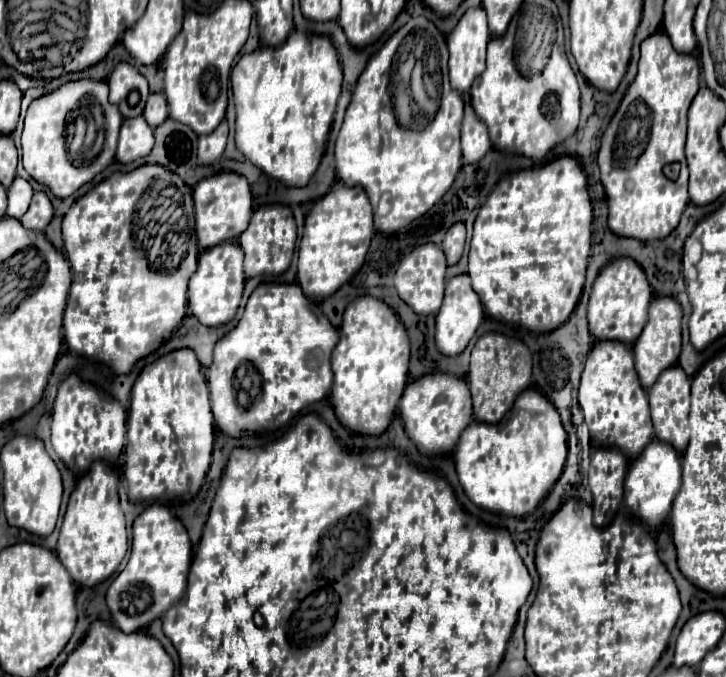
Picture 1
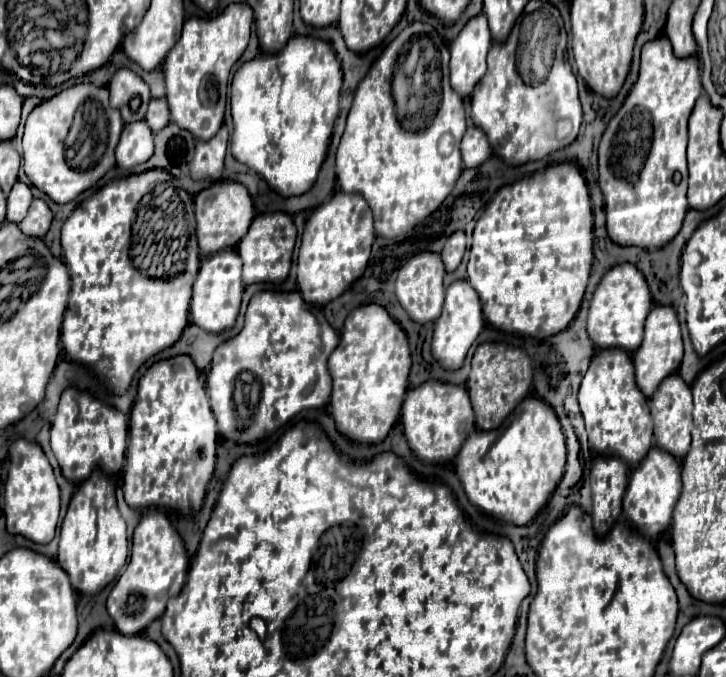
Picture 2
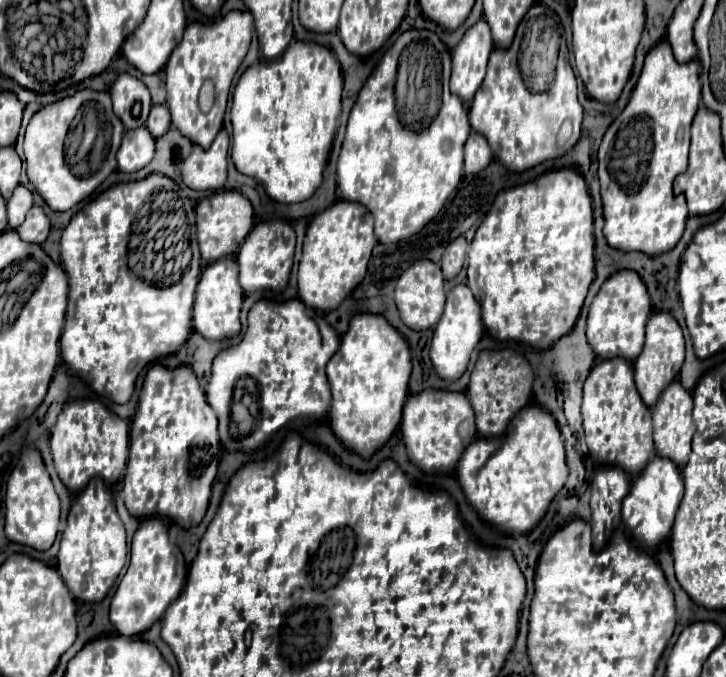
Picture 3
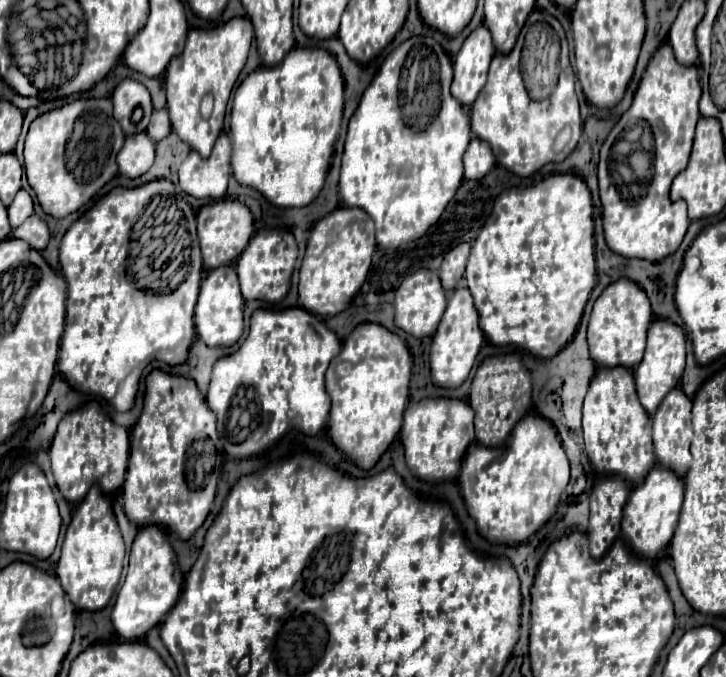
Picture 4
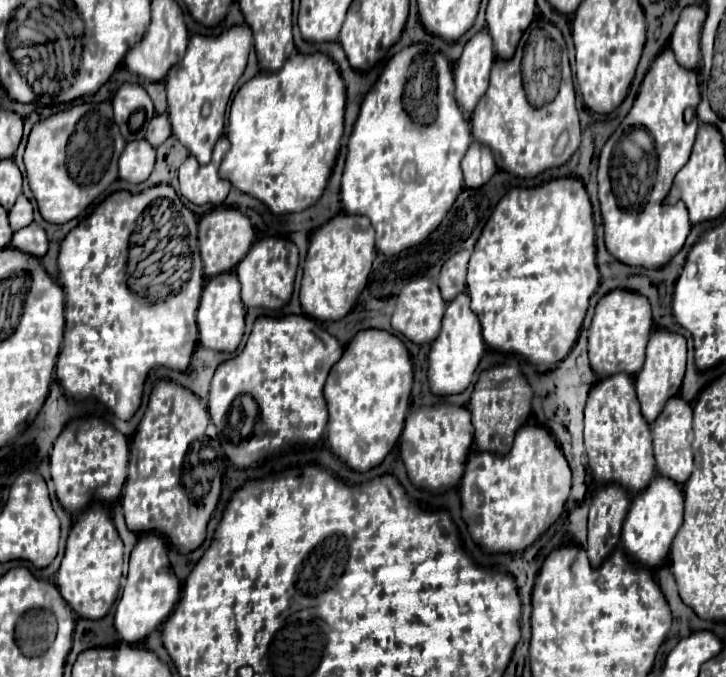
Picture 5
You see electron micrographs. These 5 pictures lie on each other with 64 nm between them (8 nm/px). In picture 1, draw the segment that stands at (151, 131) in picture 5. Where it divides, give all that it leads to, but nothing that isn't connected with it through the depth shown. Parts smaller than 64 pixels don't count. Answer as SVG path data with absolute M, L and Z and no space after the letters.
M154 92L148 96L148 104L144 108L144 118L152 128L156 128L158 124L162 124L168 118L168 102L162 92Z

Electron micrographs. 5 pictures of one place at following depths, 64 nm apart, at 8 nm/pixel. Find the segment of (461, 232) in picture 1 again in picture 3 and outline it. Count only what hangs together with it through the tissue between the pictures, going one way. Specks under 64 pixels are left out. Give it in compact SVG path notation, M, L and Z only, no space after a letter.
M458 236L456 240L452 240L452 244L446 246L444 256L440 260L440 266L442 266L442 272L444 272L446 280L454 278L460 272L460 268L464 266L466 248L468 248L468 242L466 242L464 236Z

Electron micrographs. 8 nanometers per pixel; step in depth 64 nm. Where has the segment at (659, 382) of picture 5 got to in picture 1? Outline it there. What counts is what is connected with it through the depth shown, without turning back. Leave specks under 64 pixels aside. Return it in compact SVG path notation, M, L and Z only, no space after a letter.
M654 296L648 306L648 320L634 342L634 358L636 358L636 372L640 376L642 386L652 386L658 378L658 374L674 366L678 362L680 354L680 332L682 332L682 304L678 300L672 300L672 296Z

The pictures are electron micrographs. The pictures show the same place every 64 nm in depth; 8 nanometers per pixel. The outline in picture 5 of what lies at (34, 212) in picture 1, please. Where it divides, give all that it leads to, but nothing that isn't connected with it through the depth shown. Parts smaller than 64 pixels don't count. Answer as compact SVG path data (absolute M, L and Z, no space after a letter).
M32 222L32 224L24 226L24 228L20 228L18 232L14 232L12 246L40 258L40 256L44 256L46 250L48 250L48 238L46 238L44 228L38 226L36 222Z

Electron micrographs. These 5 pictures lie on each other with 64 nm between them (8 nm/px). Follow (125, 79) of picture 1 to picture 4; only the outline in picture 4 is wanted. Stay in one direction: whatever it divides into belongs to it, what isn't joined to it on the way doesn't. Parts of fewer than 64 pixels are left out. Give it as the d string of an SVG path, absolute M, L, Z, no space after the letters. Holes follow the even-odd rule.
M124 78L112 92L112 102L114 102L114 118L120 122L124 134L136 134L140 130L146 128L148 118L152 114L152 102L150 102L150 92L144 88L144 84L132 80L132 78ZM136 106L142 106L144 110L144 118L142 122L134 124L130 120L132 110Z

